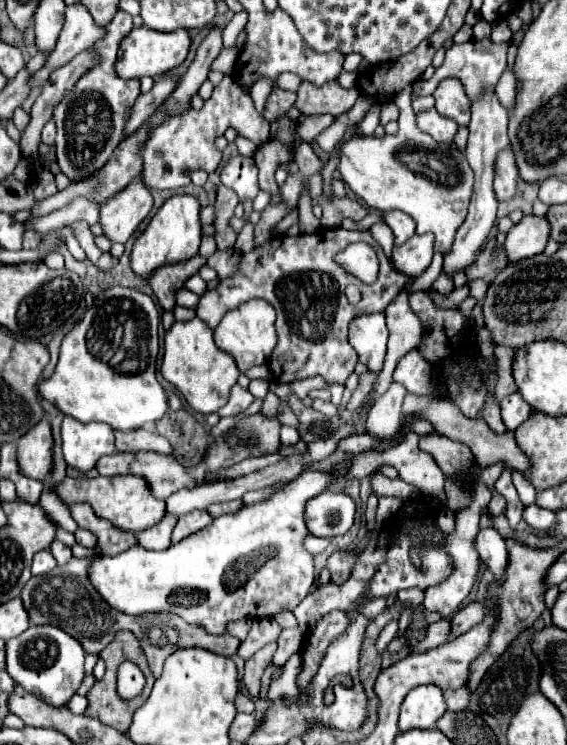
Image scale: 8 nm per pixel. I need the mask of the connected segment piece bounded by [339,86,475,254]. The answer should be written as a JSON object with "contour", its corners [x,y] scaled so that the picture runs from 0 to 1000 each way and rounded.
{"contour":[[[714,115],[697,126],[697,140],[704,145],[700,180],[679,180],[675,185],[623,183],[601,199],[598,231],[605,244],[619,250],[651,279],[668,285],[718,285],[735,298],[735,314],[760,311],[767,317],[767,336],[785,341],[799,328],[802,311],[824,293],[838,239],[824,209],[802,193],[767,191],[757,180],[735,174],[725,123],[728,115]]]}

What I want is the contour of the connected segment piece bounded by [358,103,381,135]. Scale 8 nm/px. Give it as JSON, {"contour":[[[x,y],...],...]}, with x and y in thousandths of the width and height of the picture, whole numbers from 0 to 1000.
{"contour":[[[667,138],[658,140],[646,152],[646,154],[642,156],[640,161],[635,164],[631,172],[644,181],[656,181],[663,170],[668,168],[670,146],[672,146],[670,140]]]}

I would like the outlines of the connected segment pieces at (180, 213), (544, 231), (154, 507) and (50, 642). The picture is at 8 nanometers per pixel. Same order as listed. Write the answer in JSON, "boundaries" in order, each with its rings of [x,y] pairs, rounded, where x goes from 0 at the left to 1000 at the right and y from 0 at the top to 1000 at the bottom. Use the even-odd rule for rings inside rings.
{"boundaries":[[[[330,260],[302,263],[287,271],[277,287],[266,293],[256,311],[238,322],[231,336],[231,360],[238,368],[256,373],[256,365],[270,365],[277,354],[302,354],[305,349],[333,349],[347,344],[354,328],[354,277],[347,266]]],[[[922,290],[915,301],[908,301],[891,319],[891,336],[898,349],[922,349],[961,336],[968,322],[968,298],[951,290]]],[[[115,639],[108,647],[90,647],[97,663],[108,668],[115,679],[150,674],[164,682],[168,693],[192,698],[203,709],[217,714],[249,714],[256,709],[266,709],[291,693],[291,677],[270,666],[263,666],[263,652],[256,644],[242,639],[171,639],[171,642],[122,642]]],[[[51,840],[41,851],[9,862],[9,899],[34,915],[48,929],[79,940],[83,945],[108,950],[118,948],[125,934],[146,915],[146,886],[150,875],[129,854],[108,848],[93,840]],[[86,867],[97,867],[101,881],[86,881]]]]}

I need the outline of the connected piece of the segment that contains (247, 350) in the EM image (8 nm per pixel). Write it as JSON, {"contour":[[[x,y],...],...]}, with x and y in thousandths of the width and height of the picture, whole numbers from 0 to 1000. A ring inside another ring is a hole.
{"contour":[[[446,400],[436,403],[432,408],[422,408],[411,416],[400,416],[400,421],[393,424],[393,430],[386,432],[386,438],[376,443],[379,446],[379,462],[404,472],[422,497],[432,499],[446,491],[460,491],[474,486],[474,478],[489,462],[489,448],[485,448],[485,416],[481,411],[474,411],[467,403],[460,400]]]}

